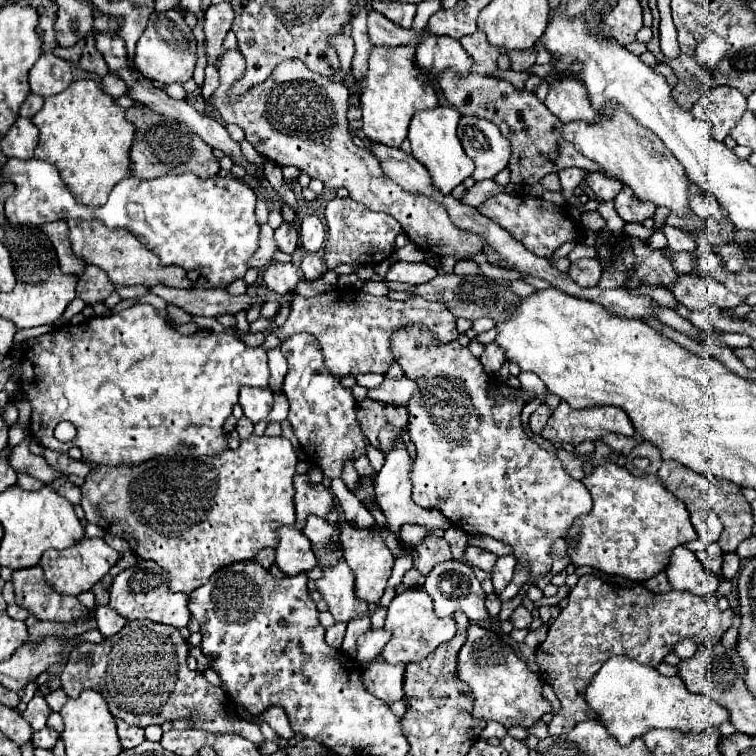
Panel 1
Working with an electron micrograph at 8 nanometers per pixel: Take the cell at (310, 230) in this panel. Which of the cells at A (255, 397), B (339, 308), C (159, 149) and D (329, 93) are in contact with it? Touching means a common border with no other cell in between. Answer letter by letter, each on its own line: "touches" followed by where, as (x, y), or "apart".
A: apart
B: apart
C: apart
D: apart

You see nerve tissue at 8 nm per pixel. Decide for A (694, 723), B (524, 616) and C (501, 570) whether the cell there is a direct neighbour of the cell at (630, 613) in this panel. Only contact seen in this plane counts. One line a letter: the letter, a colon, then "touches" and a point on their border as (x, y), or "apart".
A: touches (600, 668)
B: apart
C: apart

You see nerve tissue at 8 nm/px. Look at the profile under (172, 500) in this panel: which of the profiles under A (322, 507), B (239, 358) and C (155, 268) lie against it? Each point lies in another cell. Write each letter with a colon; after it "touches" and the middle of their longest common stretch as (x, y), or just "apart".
A: touches (293, 498)
B: touches (161, 455)
C: apart

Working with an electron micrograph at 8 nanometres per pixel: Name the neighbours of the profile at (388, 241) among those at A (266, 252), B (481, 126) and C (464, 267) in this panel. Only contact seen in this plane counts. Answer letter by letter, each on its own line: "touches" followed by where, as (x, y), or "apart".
A: apart
B: apart
C: apart

